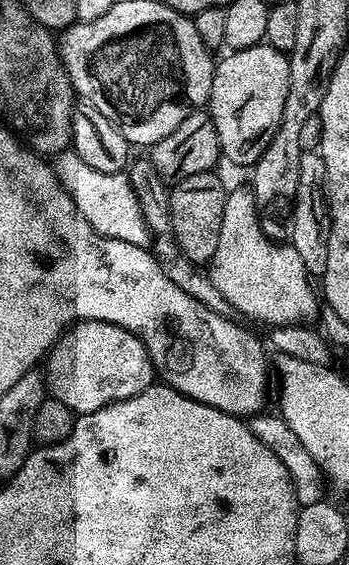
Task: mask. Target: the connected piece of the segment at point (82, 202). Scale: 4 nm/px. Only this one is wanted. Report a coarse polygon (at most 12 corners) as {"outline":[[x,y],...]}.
{"outline":[[71,148],[54,169],[94,232],[145,248],[153,234],[127,173]]}

